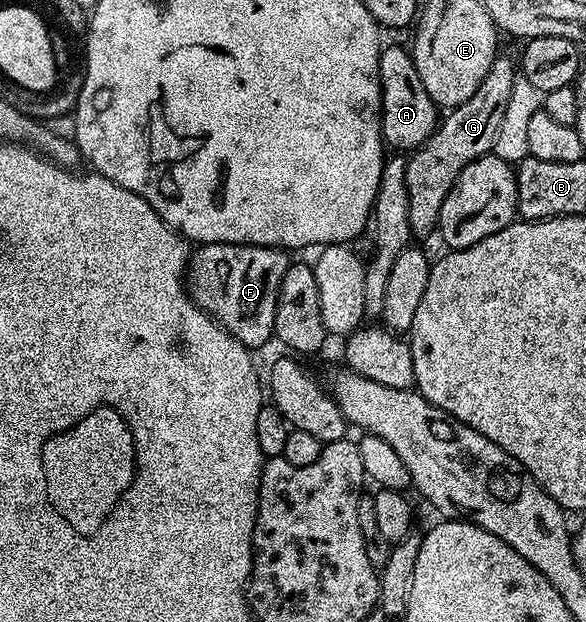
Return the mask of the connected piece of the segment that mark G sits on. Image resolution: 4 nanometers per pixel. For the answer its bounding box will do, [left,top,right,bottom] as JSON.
[406,55,516,238]

